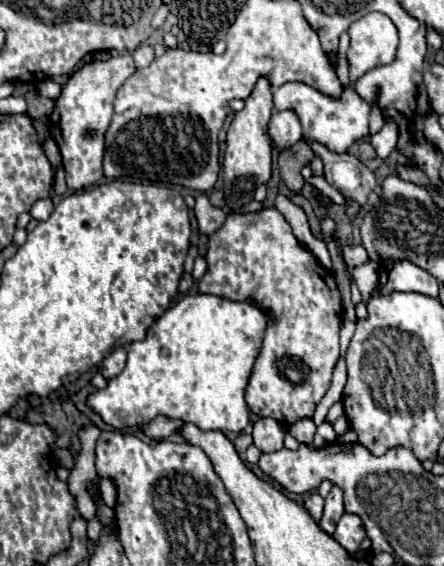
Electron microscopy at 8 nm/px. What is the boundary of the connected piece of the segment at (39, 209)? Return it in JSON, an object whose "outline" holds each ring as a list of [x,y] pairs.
{"outline":[[[41,198],[41,200],[37,200],[37,202],[31,206],[31,212],[29,212],[29,214],[31,214],[35,220],[47,220],[49,214],[51,214],[51,210],[53,210],[51,200],[49,200],[49,198]]]}

